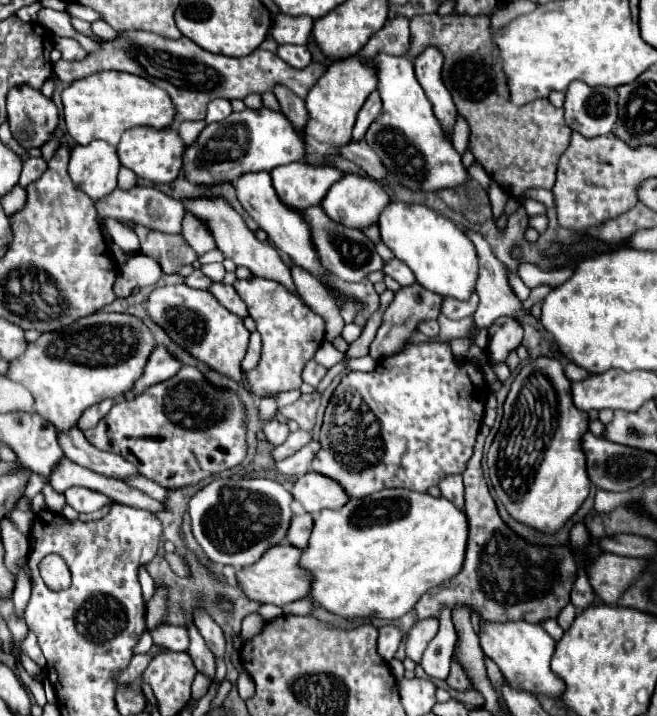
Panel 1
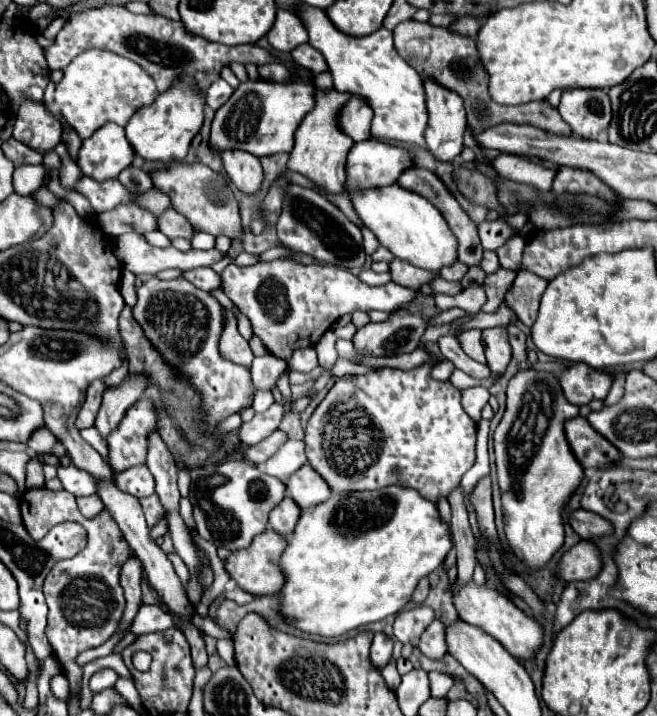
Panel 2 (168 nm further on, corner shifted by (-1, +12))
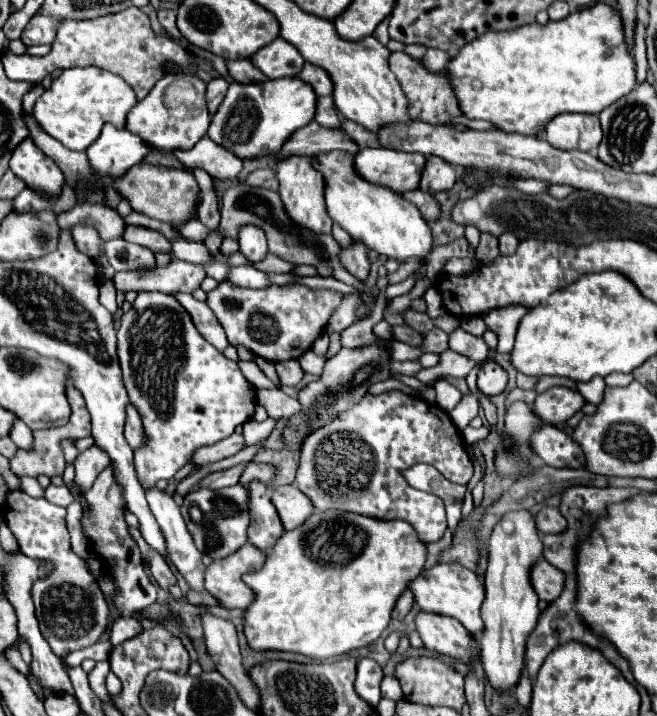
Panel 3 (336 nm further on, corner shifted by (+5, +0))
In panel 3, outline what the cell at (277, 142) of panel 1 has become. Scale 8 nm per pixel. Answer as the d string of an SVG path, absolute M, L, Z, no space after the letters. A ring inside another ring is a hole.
M277 78L257 84L231 84L225 100L211 118L207 134L213 142L229 148L241 160L269 156L275 154L281 144L285 144L287 136L313 120L315 108L317 94L313 92L311 84L299 78Z

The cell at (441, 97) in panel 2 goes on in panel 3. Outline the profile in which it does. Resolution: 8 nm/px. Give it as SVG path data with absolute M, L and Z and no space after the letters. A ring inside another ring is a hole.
M429 156L427 158L427 168L423 172L421 178L421 190L429 192L429 194L437 194L437 192L447 192L453 188L457 176L453 172L453 166L445 160L437 160L437 156Z

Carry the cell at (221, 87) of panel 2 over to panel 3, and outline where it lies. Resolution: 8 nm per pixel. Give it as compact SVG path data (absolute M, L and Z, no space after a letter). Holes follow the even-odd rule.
M221 76L213 78L209 84L207 84L207 106L209 106L209 112L217 112L219 104L223 102L225 98L225 92L229 88L229 82Z

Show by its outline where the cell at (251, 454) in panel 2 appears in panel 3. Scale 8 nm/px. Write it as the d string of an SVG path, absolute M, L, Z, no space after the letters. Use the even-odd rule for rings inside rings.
M239 464L239 466L233 466L229 470L219 470L219 472L213 472L209 474L207 478L203 478L199 482L199 488L211 488L211 490L221 490L221 488L227 488L227 486L233 486L239 482L239 476L241 476L241 470L245 468L245 464Z

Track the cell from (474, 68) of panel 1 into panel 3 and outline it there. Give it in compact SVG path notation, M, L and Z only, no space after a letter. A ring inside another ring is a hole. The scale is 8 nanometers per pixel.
M393 52L389 56L389 66L395 74L395 78L401 84L401 90L407 98L407 112L409 118L415 120L425 120L429 124L449 124L453 118L461 116L461 110L457 108L457 98L453 96L453 88L445 76L445 72L431 74L423 68L419 60L409 58L405 52Z

